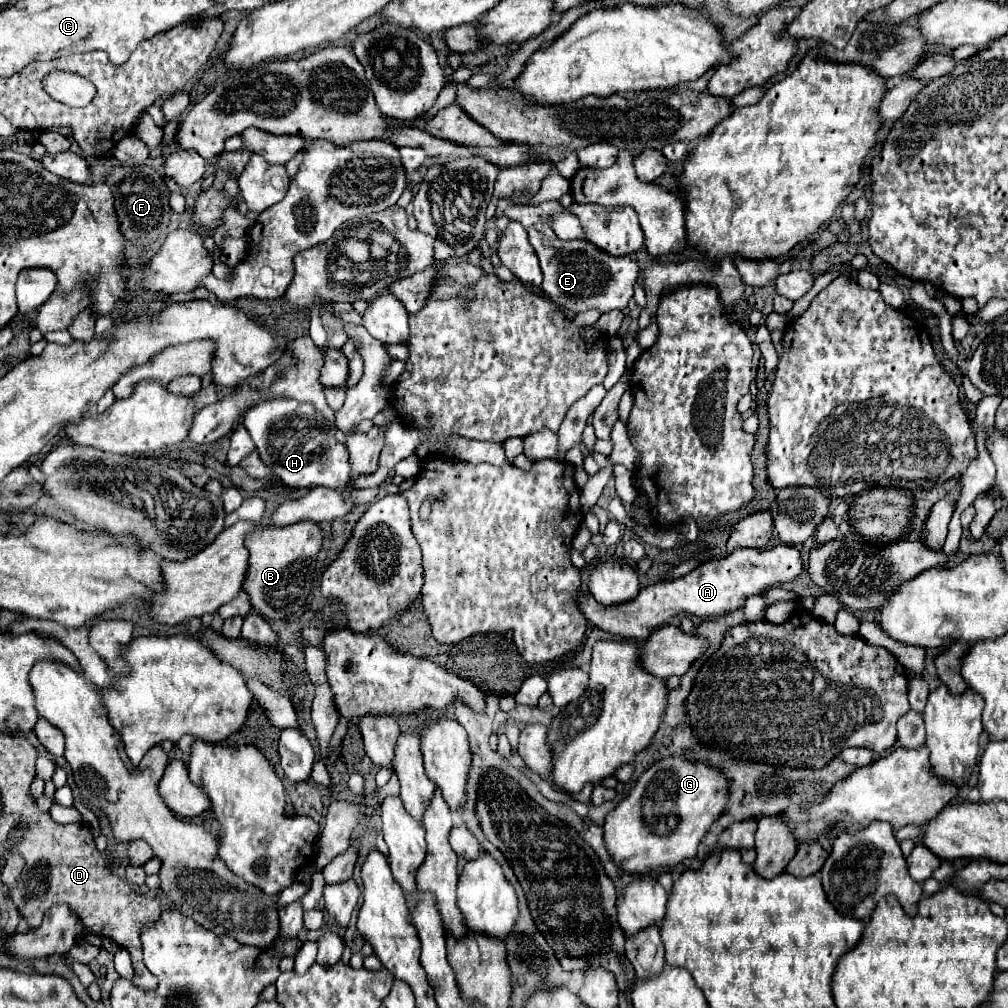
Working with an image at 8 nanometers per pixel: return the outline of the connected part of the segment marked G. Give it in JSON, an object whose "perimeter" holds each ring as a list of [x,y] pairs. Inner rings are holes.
{"perimeter":[[[669,756],[655,762],[647,768],[631,792],[617,804],[617,808],[607,816],[605,822],[605,844],[611,858],[617,864],[623,864],[629,872],[641,874],[653,866],[675,866],[685,858],[697,856],[697,846],[707,834],[709,826],[725,814],[725,804],[729,798],[729,782],[727,776],[703,762],[691,762],[681,756]],[[657,798],[673,798],[675,812],[679,814],[679,822],[673,832],[661,836],[655,830],[655,812],[651,806],[645,804],[647,800],[657,802]]]}

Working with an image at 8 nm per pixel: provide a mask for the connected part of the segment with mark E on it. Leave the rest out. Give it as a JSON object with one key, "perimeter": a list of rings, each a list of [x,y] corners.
{"perimeter":[[[533,224],[527,228],[529,244],[533,246],[541,270],[543,270],[543,292],[555,302],[565,314],[579,314],[589,308],[609,312],[613,308],[623,310],[633,296],[633,288],[639,280],[641,268],[631,256],[609,256],[597,246],[585,240],[561,240],[547,224]]]}

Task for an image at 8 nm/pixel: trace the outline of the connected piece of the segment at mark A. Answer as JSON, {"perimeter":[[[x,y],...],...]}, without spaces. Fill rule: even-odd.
{"perimeter":[[[781,544],[771,550],[739,548],[723,558],[703,562],[699,568],[695,568],[683,578],[647,586],[637,594],[637,600],[629,600],[629,604],[617,604],[617,608],[597,604],[597,600],[593,600],[593,596],[581,588],[581,612],[585,612],[587,622],[595,624],[597,628],[609,634],[645,640],[649,632],[663,626],[673,614],[691,614],[701,618],[727,614],[741,608],[749,596],[761,594],[767,586],[791,582],[801,572],[803,572],[803,560],[793,546]]]}

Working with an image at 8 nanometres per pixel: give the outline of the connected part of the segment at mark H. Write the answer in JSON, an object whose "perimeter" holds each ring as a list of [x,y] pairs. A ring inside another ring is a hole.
{"perimeter":[[[289,398],[263,400],[245,412],[243,426],[255,442],[261,460],[273,468],[273,474],[283,484],[295,488],[325,486],[345,490],[349,480],[347,446],[335,440],[335,424],[325,420],[325,416],[321,416],[313,404]],[[315,450],[319,450],[319,454],[315,454]]]}

